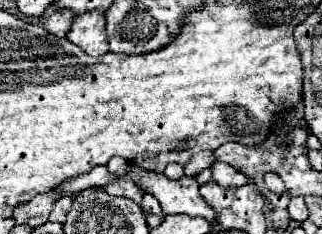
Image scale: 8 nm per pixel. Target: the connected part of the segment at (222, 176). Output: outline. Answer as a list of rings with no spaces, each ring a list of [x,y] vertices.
[[[214,161],[210,171],[212,171],[212,179],[216,183],[222,183],[222,187],[242,187],[248,183],[246,175],[242,175],[238,169],[234,169],[226,163],[220,163],[220,161]]]

